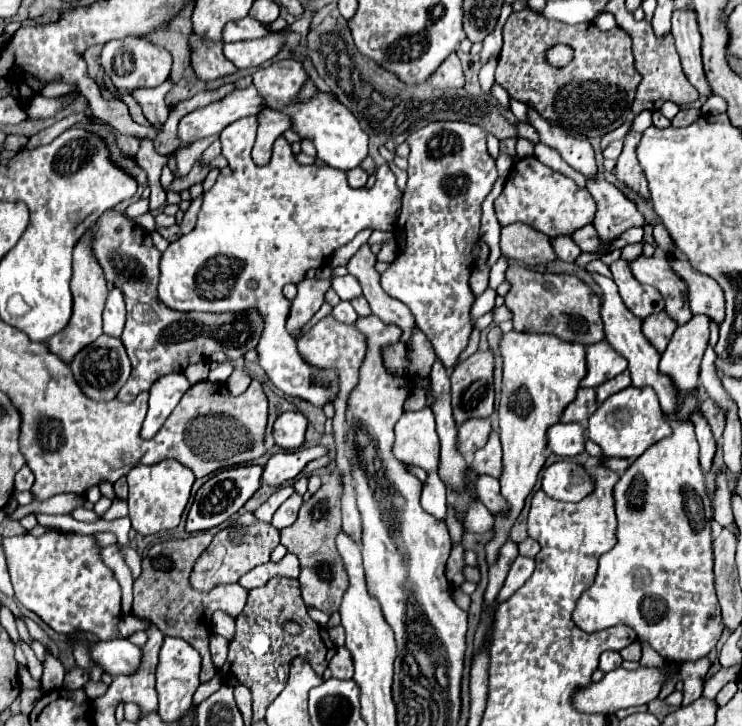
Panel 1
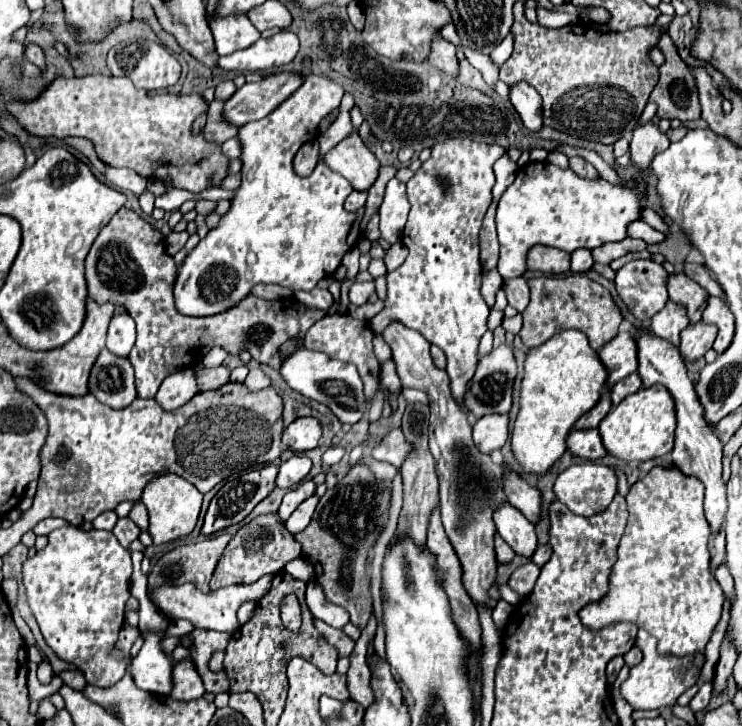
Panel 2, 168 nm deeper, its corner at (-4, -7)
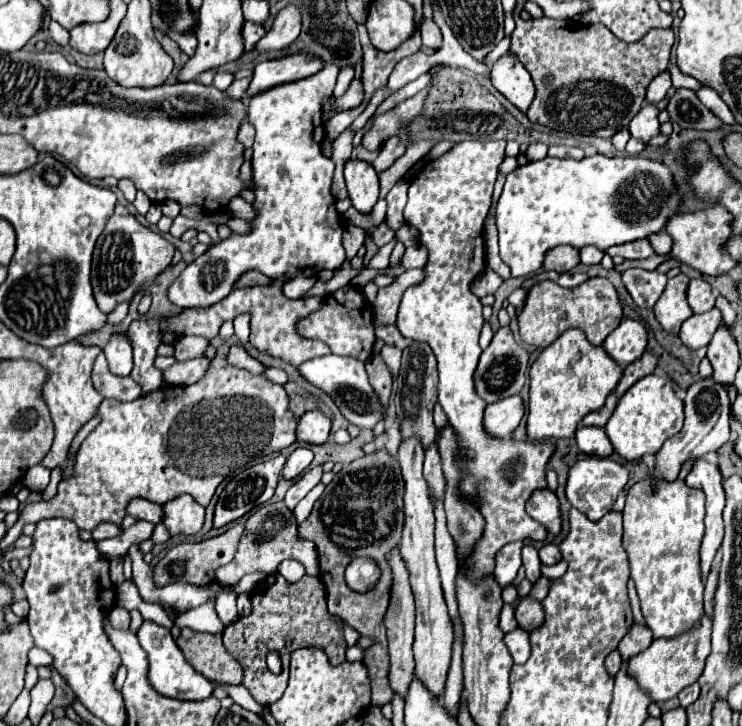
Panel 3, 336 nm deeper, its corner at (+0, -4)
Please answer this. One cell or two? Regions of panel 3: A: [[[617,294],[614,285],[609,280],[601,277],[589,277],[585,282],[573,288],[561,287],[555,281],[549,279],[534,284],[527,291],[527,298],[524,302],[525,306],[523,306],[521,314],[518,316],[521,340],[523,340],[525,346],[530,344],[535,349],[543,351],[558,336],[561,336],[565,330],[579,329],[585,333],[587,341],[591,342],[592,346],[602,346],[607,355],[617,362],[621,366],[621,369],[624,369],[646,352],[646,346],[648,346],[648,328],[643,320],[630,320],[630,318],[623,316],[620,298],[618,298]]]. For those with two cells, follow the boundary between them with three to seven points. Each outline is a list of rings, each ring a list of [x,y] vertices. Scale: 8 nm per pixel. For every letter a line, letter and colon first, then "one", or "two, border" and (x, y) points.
A: two, border (624, 317), (602, 342), (602, 345)

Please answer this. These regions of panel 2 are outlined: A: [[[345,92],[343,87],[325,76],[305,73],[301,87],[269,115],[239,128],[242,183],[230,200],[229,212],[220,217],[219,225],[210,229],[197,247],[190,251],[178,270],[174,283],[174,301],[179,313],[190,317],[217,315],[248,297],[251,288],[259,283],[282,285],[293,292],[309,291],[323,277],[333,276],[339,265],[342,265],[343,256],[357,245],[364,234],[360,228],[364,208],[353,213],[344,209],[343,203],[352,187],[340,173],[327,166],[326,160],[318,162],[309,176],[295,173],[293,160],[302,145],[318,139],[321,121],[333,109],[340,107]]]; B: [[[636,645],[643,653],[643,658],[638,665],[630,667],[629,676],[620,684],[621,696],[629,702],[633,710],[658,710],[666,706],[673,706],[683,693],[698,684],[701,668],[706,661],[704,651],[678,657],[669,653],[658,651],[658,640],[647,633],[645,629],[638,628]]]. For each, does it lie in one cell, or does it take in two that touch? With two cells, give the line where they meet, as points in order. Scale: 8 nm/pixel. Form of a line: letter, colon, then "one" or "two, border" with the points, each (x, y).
A: one
B: one

